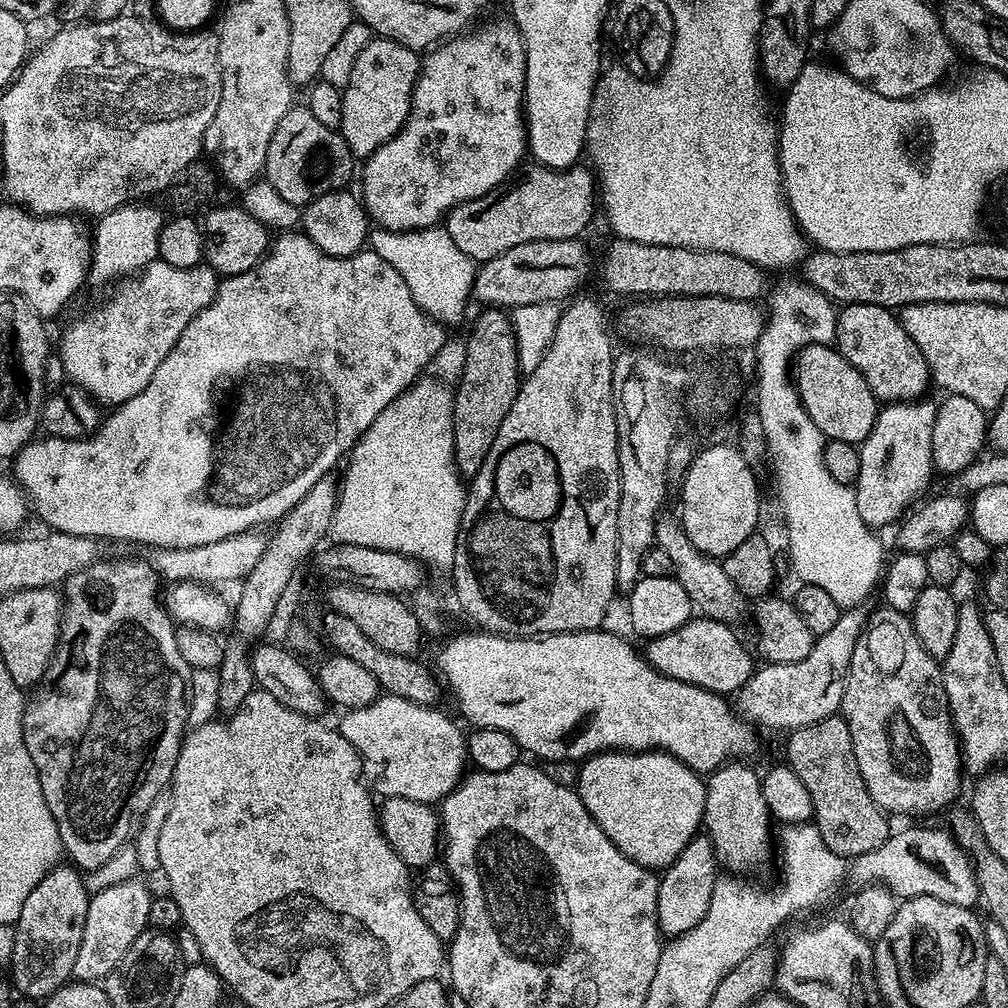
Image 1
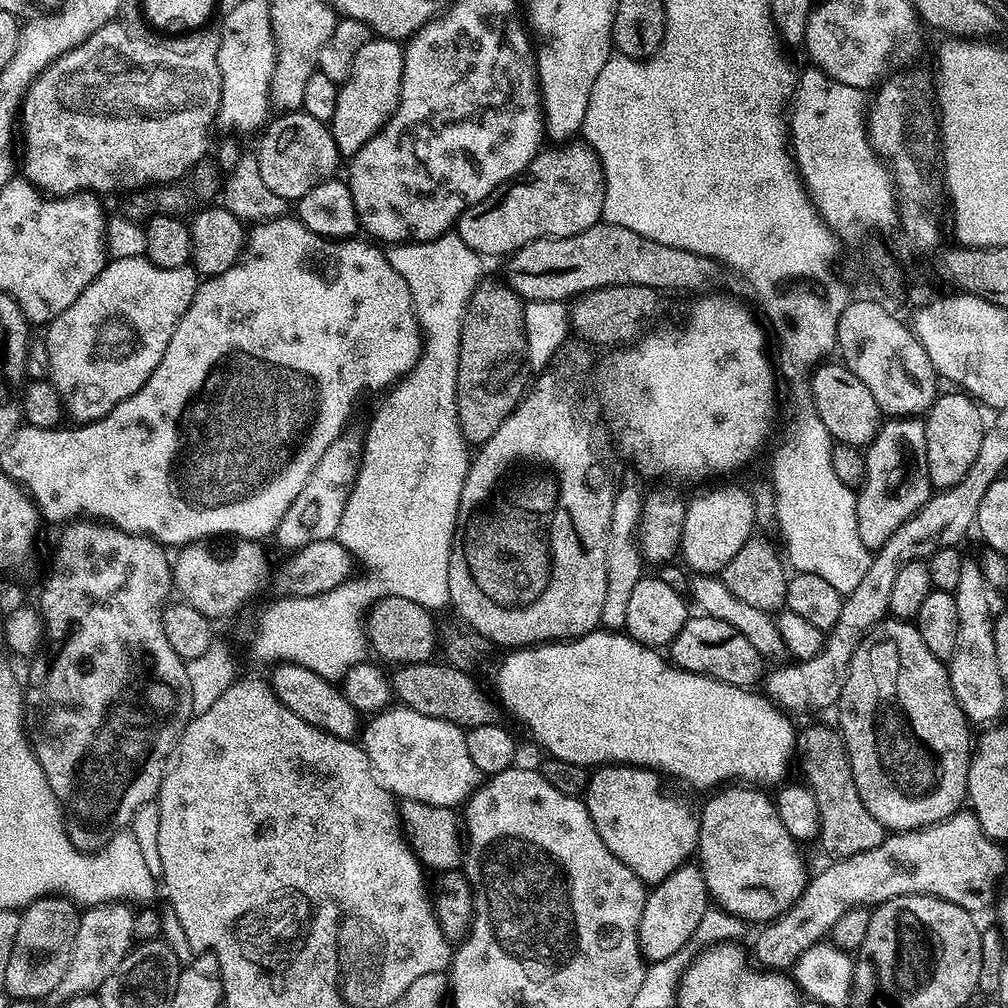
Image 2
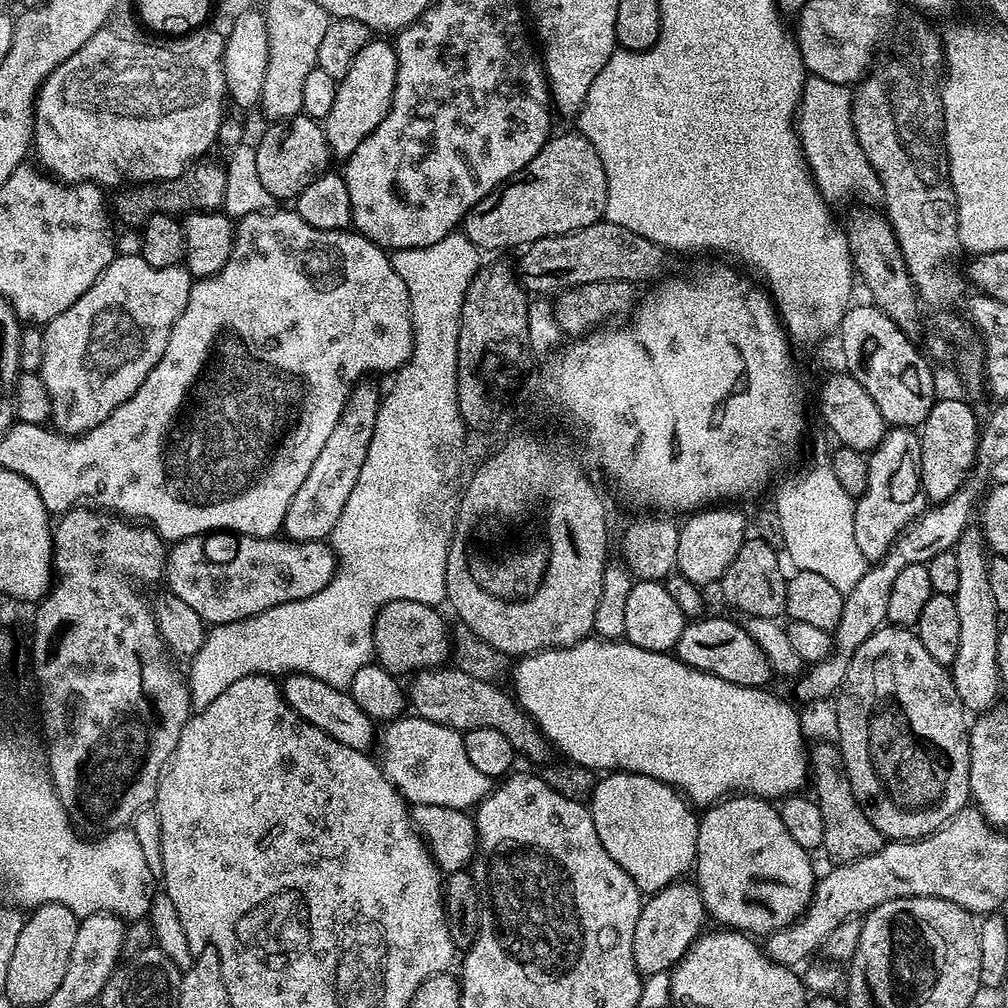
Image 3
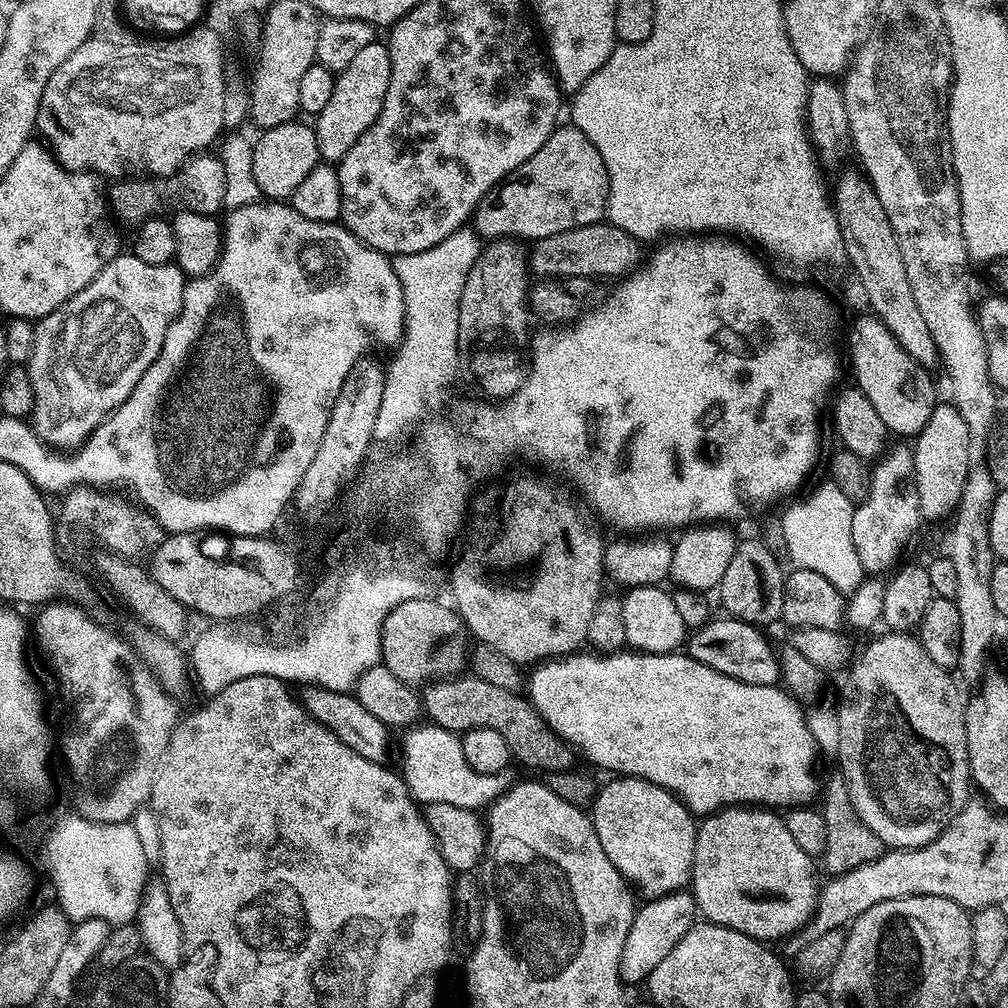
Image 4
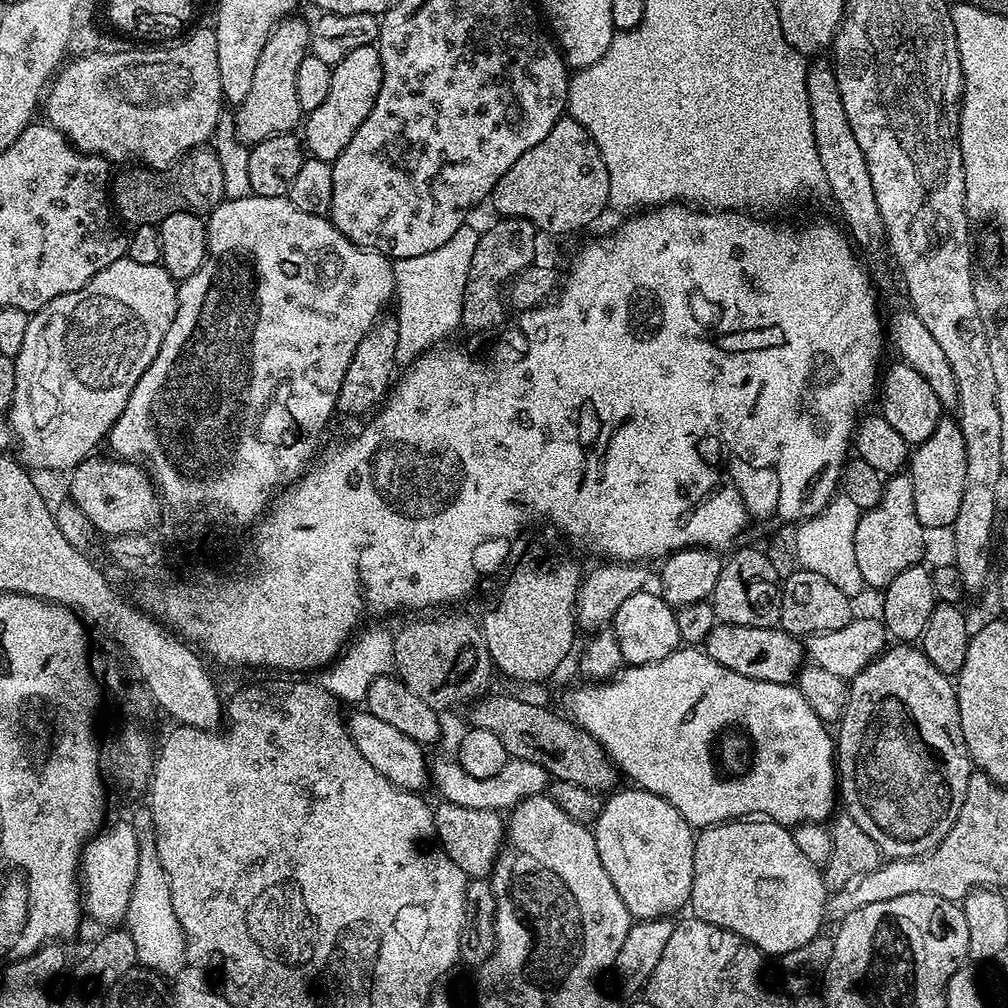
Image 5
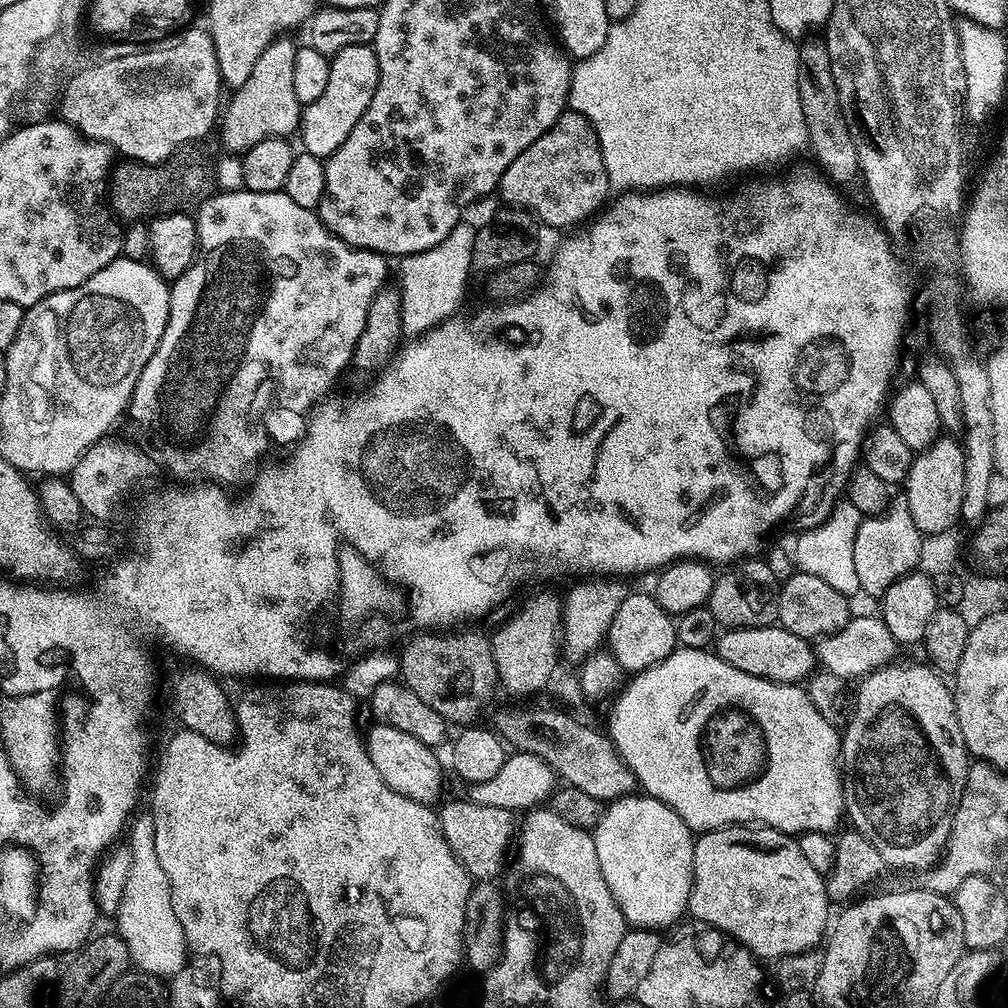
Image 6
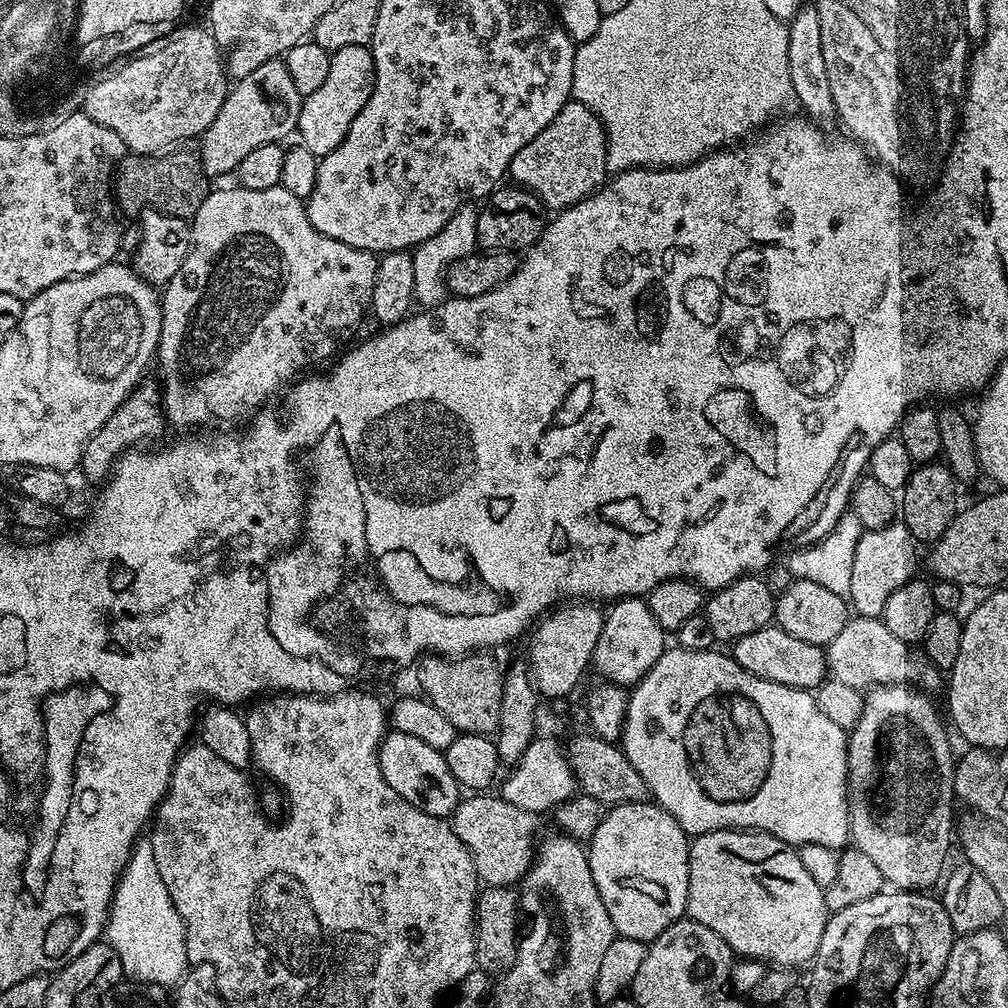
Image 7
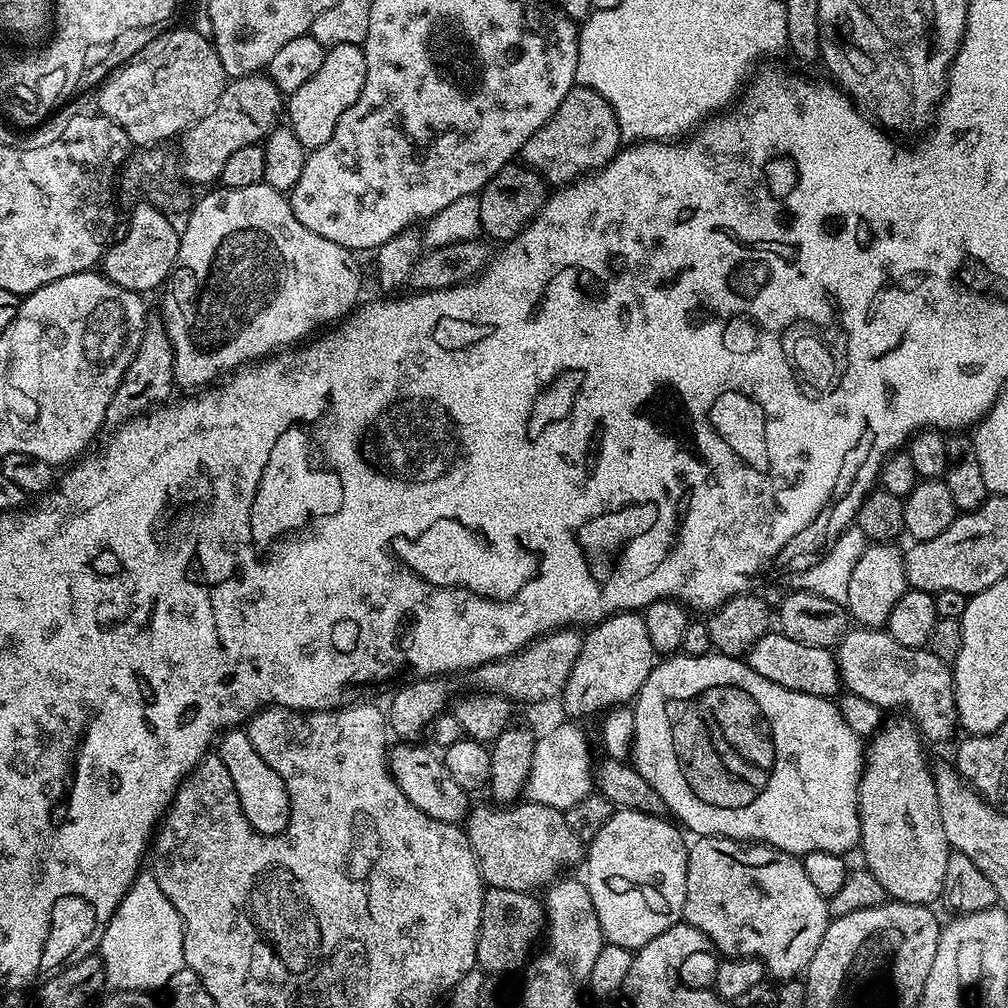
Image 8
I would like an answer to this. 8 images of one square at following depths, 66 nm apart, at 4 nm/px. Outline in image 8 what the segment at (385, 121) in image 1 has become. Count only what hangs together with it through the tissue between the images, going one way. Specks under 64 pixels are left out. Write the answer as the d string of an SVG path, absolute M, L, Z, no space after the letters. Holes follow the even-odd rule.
M343 44L327 49L324 61L318 74L310 78L303 86L298 86L286 100L286 124L302 142L306 150L326 146L334 134L334 126L338 126L338 118L358 102L358 94L362 94L362 86L366 86L366 58L363 47L359 44Z

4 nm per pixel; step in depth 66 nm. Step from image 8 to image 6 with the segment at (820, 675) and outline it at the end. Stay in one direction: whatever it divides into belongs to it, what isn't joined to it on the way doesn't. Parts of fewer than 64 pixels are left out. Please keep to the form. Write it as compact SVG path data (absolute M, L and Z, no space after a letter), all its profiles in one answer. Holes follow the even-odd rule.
M779 626L729 628L721 631L715 641L714 651L726 662L730 662L730 666L763 680L772 680L776 684L800 684L807 681L818 664L817 653L809 641Z

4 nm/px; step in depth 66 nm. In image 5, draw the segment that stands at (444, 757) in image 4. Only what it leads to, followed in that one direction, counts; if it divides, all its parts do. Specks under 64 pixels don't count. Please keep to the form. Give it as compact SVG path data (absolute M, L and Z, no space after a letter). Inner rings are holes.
M454 759L440 760L431 765L430 780L436 788L441 792L443 799L449 804L457 804L458 806L470 806L474 810L511 810L517 804L521 804L526 798L531 796L539 796L549 787L550 777L548 771L542 766L538 766L538 762L530 762L529 760L508 759L506 766L502 766L502 770L498 770L498 774L494 774L494 778L470 778L470 774L466 774L466 770L462 770L462 766Z

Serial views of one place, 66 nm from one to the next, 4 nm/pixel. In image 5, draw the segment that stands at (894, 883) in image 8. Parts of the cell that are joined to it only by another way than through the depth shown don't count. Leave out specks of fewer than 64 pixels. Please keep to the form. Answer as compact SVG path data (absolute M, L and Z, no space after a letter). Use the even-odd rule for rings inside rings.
M900 642L895 646L885 647L884 651L880 653L876 659L870 661L866 667L862 669L857 676L852 677L850 683L847 685L846 691L846 703L843 705L843 715L838 721L838 727L840 727L840 733L837 731L834 736L834 751L836 753L836 766L838 769L838 796L846 807L847 815L854 818L854 822L858 822L858 826L862 826L862 830L866 830L866 834L870 834L870 838L874 838L874 842L879 846L881 853L885 857L895 858L897 860L907 860L909 858L919 858L932 851L933 848L937 848L942 842L942 838L946 838L946 834L950 830L950 826L954 826L954 818L958 818L958 810L962 810L962 802L966 798L966 786L968 780L972 777L974 771L974 761L971 756L968 755L968 747L966 742L962 738L962 722L960 721L960 715L958 714L958 698L956 697L956 684L947 676L942 674L942 670L938 670L938 666L934 666L930 662L930 658L926 658L926 654L921 652L919 647L909 646L907 643Z

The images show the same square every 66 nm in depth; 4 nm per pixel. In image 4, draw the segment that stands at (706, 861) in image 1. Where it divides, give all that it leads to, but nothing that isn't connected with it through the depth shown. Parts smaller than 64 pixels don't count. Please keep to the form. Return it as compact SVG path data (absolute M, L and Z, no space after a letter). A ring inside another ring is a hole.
M678 891L668 896L655 897L642 904L631 922L630 933L626 936L622 956L619 958L620 979L627 985L643 983L677 945L696 920L698 909L691 893Z

